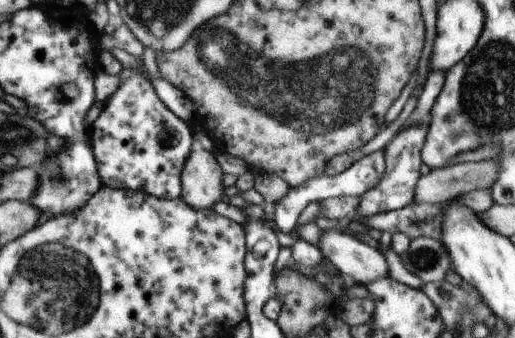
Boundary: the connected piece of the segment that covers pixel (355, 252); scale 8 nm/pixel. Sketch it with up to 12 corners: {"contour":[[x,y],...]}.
{"contour":[[340,230],[317,247],[360,285],[389,277],[377,247]]}

